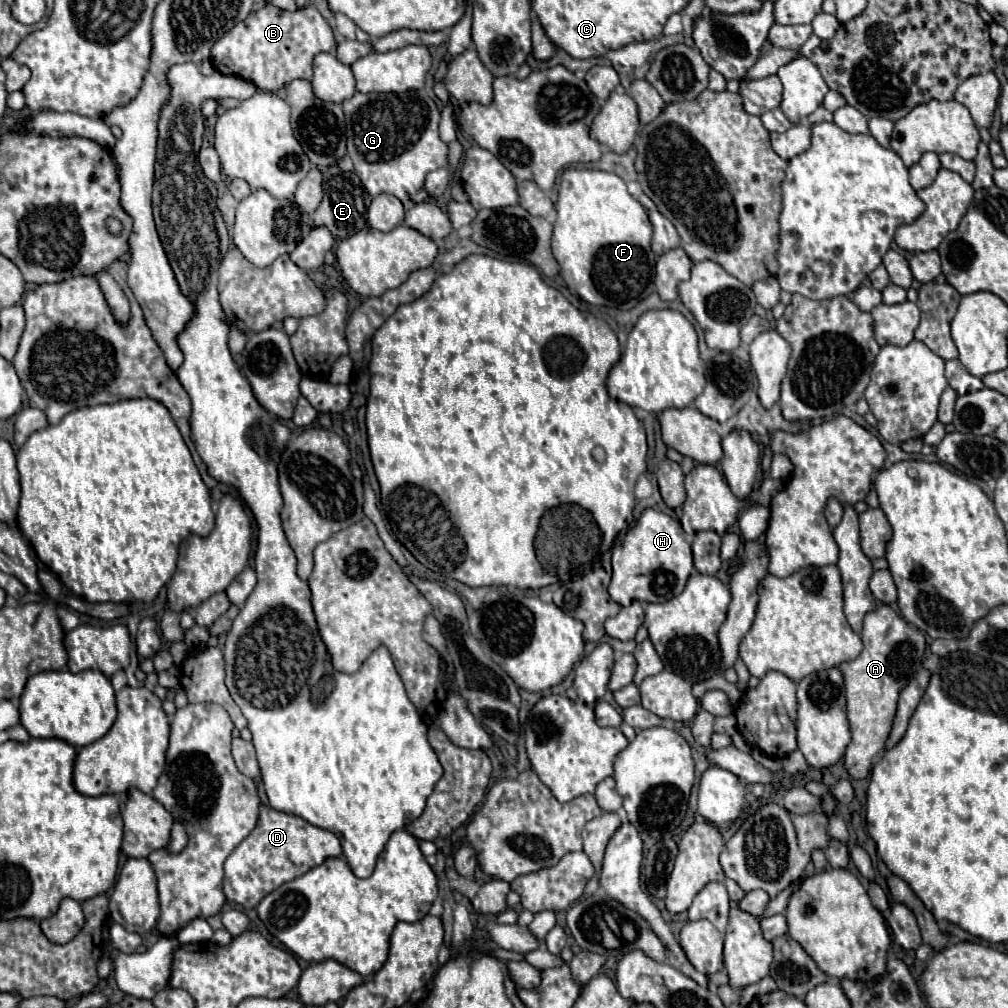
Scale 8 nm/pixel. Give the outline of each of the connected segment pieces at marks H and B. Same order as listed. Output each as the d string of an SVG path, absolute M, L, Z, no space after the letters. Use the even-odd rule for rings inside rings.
M645 509L633 529L625 533L623 539L617 539L612 548L612 576L608 593L613 601L627 605L633 601L647 603L665 603L677 597L687 583L687 577L693 569L691 545L681 523L661 511ZM613 587L619 587L619 591ZM613 595L621 597L613 597Z
M267 3L263 9L251 13L245 21L237 23L229 33L223 35L223 39L219 39L213 45L211 63L223 75L241 77L245 81L251 81L261 91L277 93L281 87L285 87L293 79L311 79L313 57L321 51L333 51L333 49L335 49L333 31L313 5L297 9L297 11L283 11L283 9L277 9L271 3Z

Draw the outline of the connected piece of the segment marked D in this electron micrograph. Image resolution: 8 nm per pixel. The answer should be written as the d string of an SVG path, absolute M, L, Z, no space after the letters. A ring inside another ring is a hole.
M261 805L255 829L225 861L225 897L233 903L239 903L243 909L255 909L265 895L269 895L283 883L293 881L295 877L321 865L325 859L339 855L341 843L331 831L315 827L297 815L281 813L273 807Z

